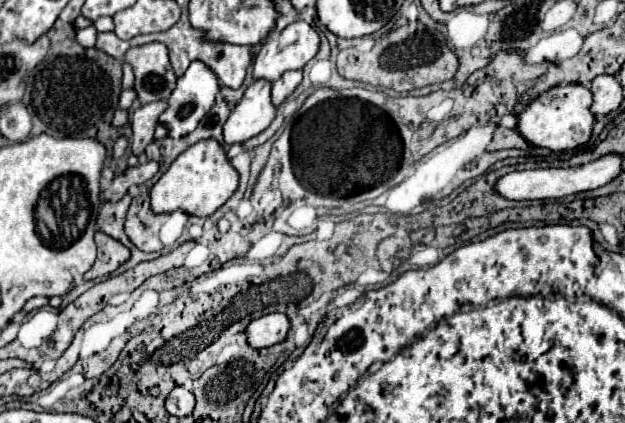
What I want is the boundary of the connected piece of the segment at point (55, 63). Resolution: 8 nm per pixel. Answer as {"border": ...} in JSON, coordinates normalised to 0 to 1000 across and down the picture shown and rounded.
{"border":[[[90,50],[77,73],[80,121],[74,139],[51,168],[38,248],[51,267],[51,314],[74,310],[86,324],[150,324],[173,352],[173,395],[186,409],[202,400],[202,366],[192,381],[176,371],[179,343],[195,324],[195,300],[179,300],[182,258],[195,215],[195,149],[157,116],[134,116],[122,97],[122,69],[115,54]]]}

